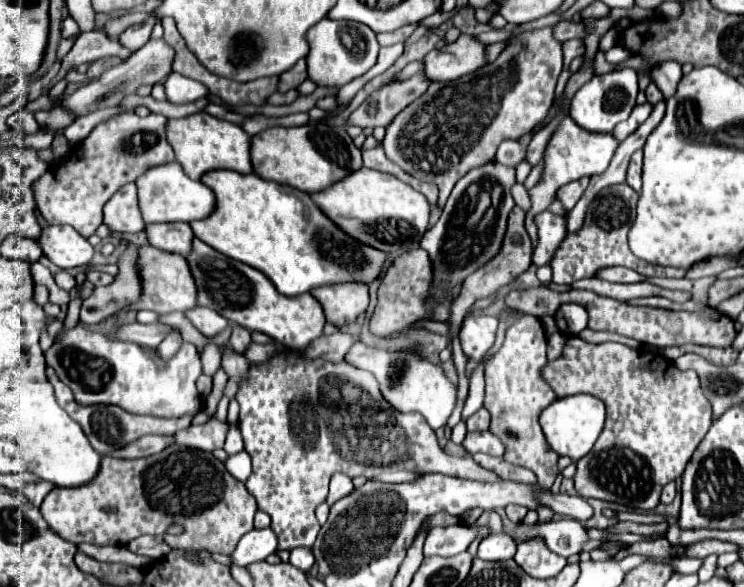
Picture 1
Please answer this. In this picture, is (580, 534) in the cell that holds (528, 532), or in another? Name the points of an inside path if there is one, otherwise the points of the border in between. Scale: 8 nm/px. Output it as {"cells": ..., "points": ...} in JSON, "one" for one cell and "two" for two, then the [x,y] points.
{"cells":"one","points":[[554,529]]}

